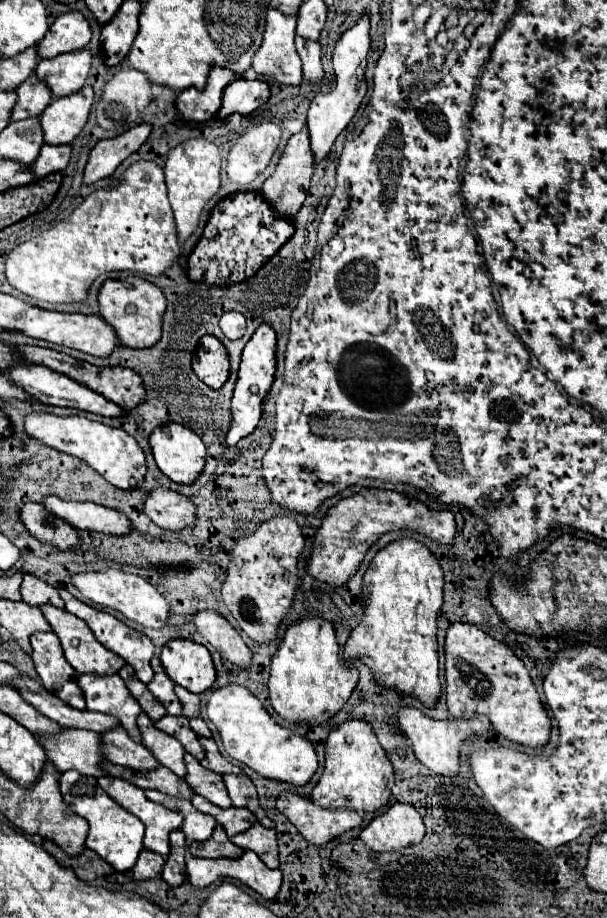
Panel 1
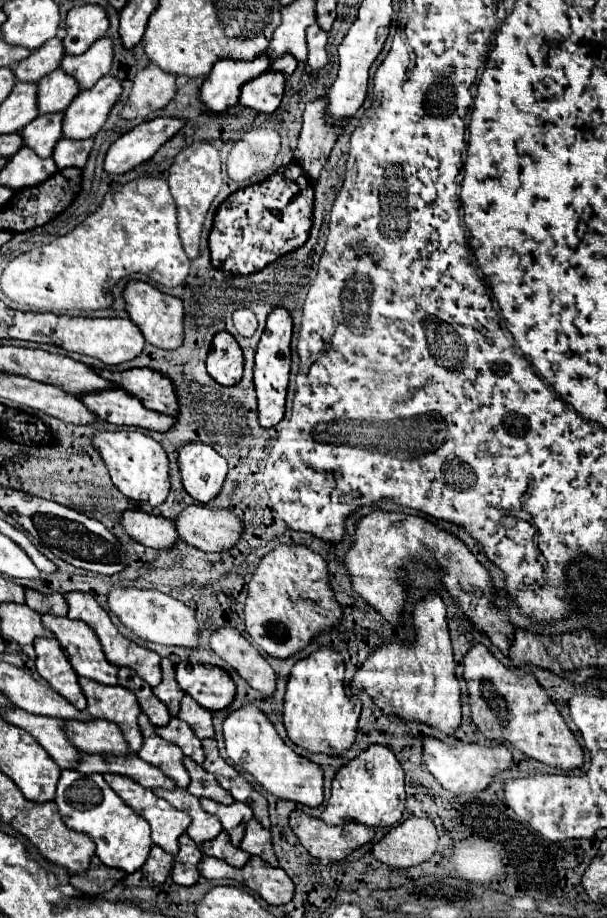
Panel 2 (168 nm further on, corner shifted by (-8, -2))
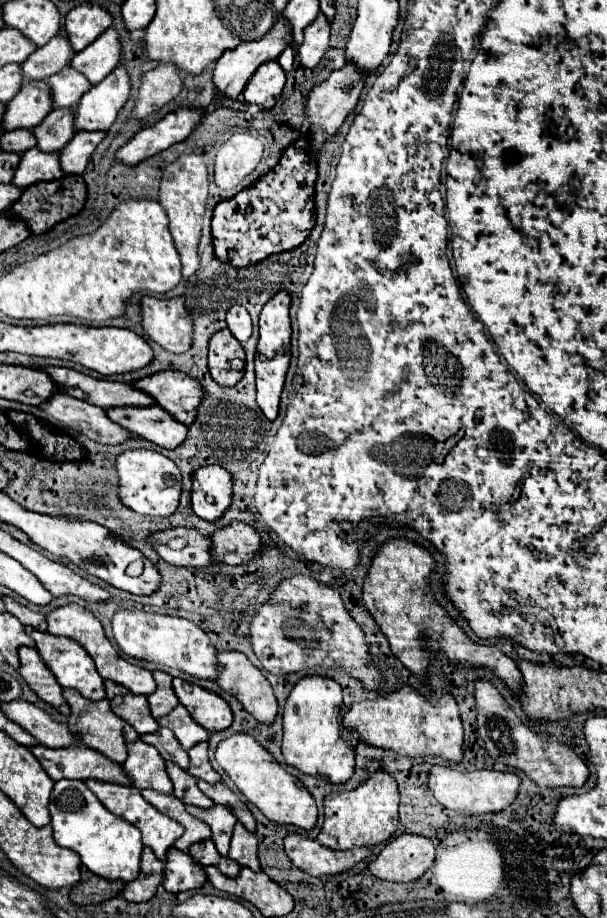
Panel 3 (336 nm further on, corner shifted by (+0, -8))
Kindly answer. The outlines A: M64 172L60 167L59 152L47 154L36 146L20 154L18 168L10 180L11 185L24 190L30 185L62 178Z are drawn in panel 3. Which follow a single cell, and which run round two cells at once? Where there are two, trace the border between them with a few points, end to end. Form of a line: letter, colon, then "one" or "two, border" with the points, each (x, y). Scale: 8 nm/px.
A: one

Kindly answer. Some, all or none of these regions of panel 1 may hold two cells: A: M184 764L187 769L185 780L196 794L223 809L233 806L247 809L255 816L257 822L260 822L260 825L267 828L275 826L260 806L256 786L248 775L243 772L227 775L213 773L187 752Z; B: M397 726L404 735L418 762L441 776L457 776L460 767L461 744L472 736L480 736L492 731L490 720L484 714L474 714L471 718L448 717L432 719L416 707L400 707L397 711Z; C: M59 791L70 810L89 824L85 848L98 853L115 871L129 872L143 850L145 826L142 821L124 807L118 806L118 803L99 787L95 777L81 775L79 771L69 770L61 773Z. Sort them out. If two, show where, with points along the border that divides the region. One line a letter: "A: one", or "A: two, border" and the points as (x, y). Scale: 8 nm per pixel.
A: two, border (221, 775), (223, 785), (233, 805)
B: one
C: one

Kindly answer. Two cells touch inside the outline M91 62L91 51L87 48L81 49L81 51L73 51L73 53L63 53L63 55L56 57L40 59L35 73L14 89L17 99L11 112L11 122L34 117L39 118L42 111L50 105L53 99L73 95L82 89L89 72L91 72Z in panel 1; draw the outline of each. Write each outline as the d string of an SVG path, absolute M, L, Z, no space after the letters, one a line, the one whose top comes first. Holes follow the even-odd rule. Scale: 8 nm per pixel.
M84 48L81 51L40 59L33 75L46 83L53 99L67 97L85 86L91 72L91 62L91 51Z
M33 74L14 89L14 94L17 99L11 112L11 122L39 118L42 111L53 101L46 83Z

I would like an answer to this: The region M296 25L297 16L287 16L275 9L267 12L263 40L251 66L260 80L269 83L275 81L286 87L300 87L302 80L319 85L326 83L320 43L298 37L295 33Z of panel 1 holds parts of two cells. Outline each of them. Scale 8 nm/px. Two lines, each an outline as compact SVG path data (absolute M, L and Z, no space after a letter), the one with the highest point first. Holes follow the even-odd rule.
M269 9L267 12L263 40L251 66L260 80L269 83L275 81L286 87L300 87L303 74L300 56L295 49L296 25L297 16L287 16L275 9Z
M296 36L295 49L302 64L303 81L308 83L326 83L325 72L321 63L321 45L317 41L310 41Z

